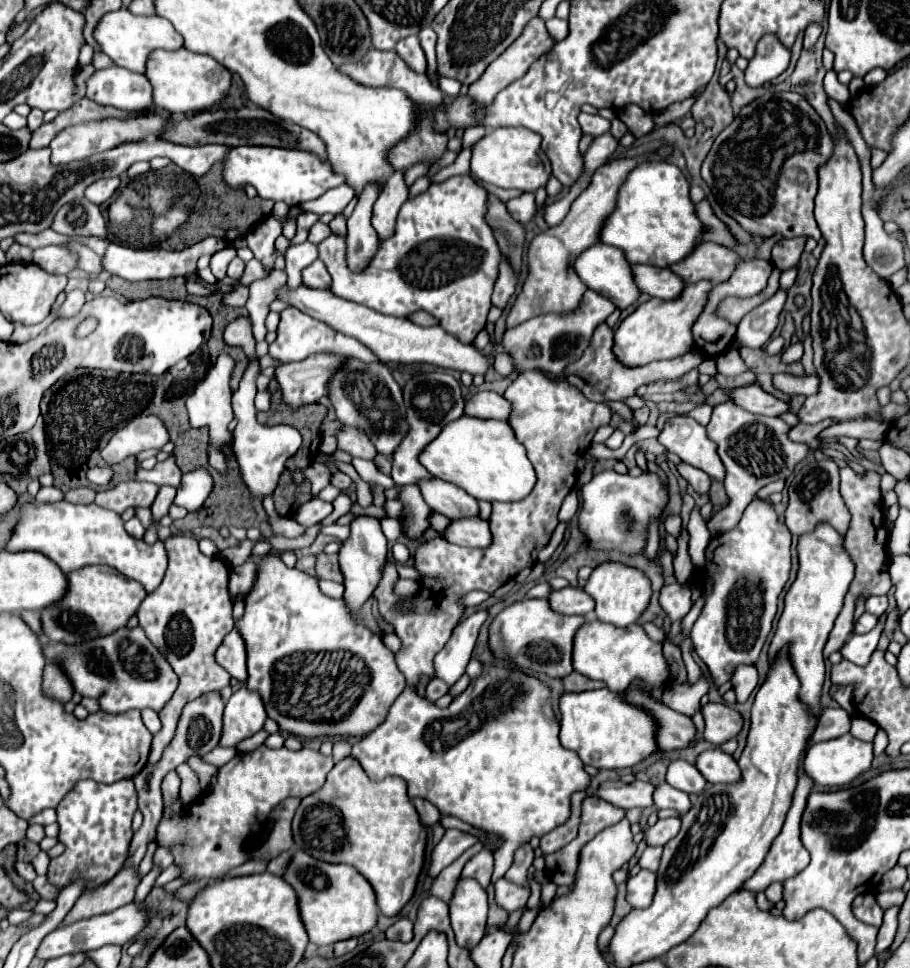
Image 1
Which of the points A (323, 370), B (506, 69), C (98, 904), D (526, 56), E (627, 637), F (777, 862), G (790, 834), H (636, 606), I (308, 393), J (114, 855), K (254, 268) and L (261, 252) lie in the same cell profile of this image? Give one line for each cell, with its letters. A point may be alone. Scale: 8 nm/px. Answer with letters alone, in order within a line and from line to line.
A I
B D
C
E
F G
H
J
K
L

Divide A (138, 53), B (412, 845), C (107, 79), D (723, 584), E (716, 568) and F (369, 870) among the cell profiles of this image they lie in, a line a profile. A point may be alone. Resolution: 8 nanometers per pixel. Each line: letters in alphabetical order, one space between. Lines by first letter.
A
B F
C
D E

